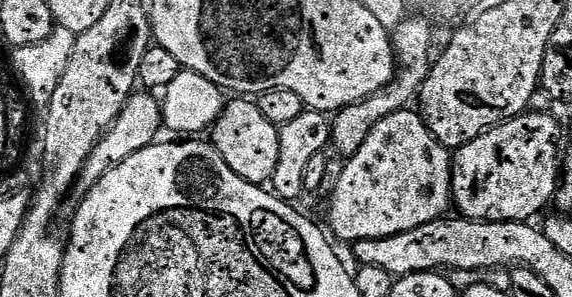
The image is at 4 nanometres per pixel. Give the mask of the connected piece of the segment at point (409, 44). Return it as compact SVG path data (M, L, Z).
M407 16L406 20L392 30L394 43L394 55L396 58L396 76L386 88L375 93L373 97L367 97L364 101L357 101L355 105L349 105L339 109L332 117L332 145L343 153L343 158L349 159L354 156L360 147L364 147L364 139L372 131L375 121L384 119L389 113L397 113L410 100L419 96L422 85L426 82L427 75L432 68L432 56L430 48L434 45L434 33L430 30L431 22L425 16Z

